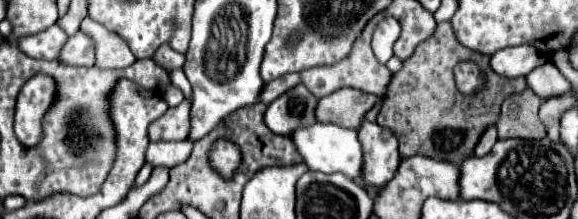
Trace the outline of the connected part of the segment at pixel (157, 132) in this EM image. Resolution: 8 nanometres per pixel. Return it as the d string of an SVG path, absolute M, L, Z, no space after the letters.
M183 100L177 108L169 108L163 118L155 120L149 126L151 142L171 142L171 140L185 140L189 132L189 108L191 102Z

